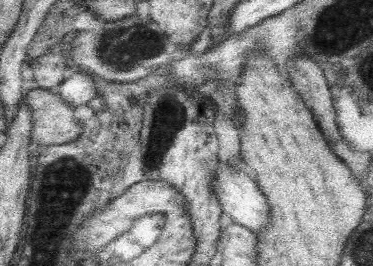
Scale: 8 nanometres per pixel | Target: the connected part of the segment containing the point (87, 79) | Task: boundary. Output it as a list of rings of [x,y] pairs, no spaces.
[[[75,69],[75,73],[62,80],[56,87],[57,96],[74,109],[78,105],[86,105],[96,96],[92,76]]]

